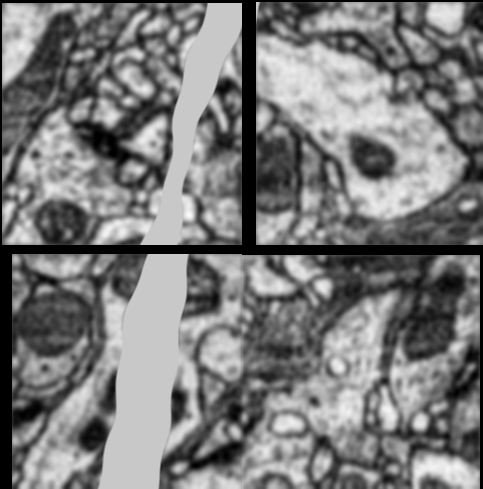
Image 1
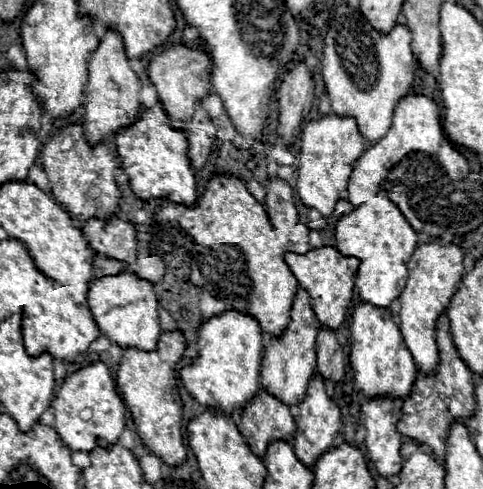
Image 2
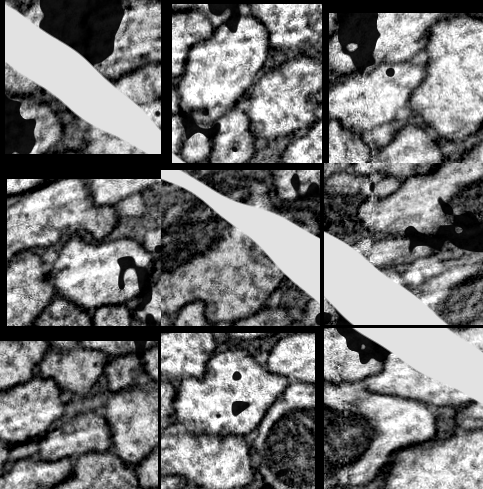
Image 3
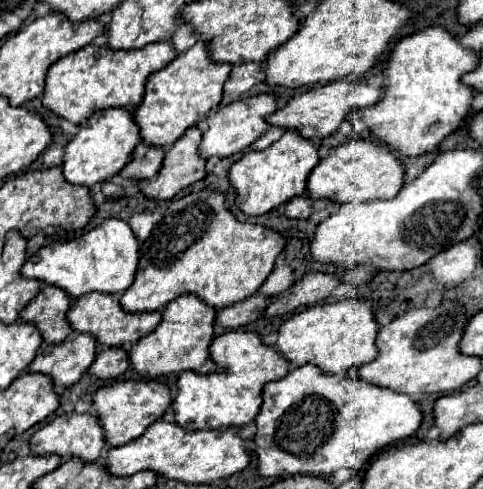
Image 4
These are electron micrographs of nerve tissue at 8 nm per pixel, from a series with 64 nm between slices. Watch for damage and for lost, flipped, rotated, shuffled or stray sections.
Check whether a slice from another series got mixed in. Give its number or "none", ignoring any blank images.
1

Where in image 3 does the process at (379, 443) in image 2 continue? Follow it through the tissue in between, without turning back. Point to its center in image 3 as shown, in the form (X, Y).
(90, 431)

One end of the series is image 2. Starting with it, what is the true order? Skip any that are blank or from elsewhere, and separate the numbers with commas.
2, 3, 4

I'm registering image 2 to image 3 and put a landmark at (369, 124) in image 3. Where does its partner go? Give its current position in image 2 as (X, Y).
(135, 113)

